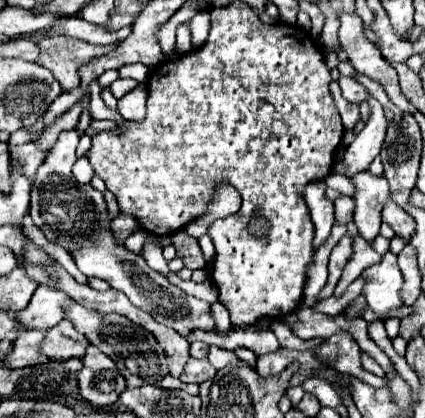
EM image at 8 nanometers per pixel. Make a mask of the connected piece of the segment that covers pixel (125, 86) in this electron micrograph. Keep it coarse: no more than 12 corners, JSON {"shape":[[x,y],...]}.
{"shape":[[116,79],[110,91],[116,99],[130,93],[138,81]]}

